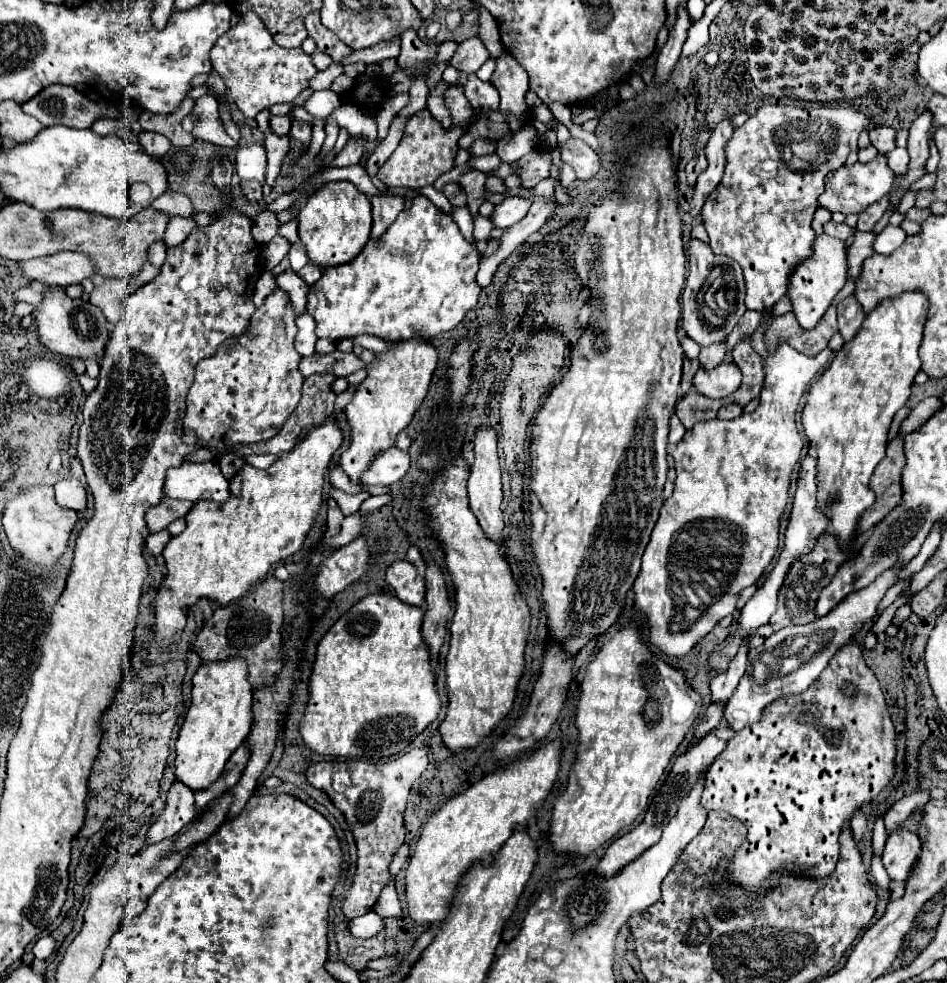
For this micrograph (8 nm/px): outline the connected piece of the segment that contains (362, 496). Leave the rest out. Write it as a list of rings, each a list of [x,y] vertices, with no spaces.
[[[332,486],[330,496],[337,501],[342,513],[345,516],[349,516],[357,512],[360,509],[361,503],[371,495],[369,495],[366,490],[362,490],[356,495],[347,495],[343,493],[343,491],[339,491],[339,489]]]

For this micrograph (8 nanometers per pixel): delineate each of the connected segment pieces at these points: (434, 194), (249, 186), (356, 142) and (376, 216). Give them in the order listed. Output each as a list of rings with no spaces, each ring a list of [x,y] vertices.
[[[432,185],[420,189],[420,194],[429,198],[444,213],[450,214],[452,205],[441,191],[437,191]]]
[[[243,181],[241,189],[243,189],[243,195],[253,203],[263,197],[263,187],[261,187],[259,181]]]
[[[351,137],[345,147],[335,155],[335,159],[331,161],[329,167],[347,167],[347,165],[357,165],[363,157],[363,149],[365,149],[365,141],[361,137]]]
[[[381,191],[379,195],[371,197],[371,205],[373,205],[371,239],[379,239],[379,235],[387,229],[387,225],[391,225],[391,221],[395,221],[395,217],[403,211],[405,197]]]

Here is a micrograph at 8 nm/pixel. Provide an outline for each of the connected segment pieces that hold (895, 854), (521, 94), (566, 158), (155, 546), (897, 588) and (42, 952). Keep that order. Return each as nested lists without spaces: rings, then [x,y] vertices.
[[[903,827],[891,831],[887,835],[883,849],[883,865],[889,877],[895,881],[905,881],[919,851],[921,851],[921,841],[917,833],[907,831]]]
[[[503,53],[497,59],[497,67],[491,75],[491,85],[499,91],[499,97],[501,97],[499,111],[513,113],[523,125],[529,123],[529,117],[525,115],[525,111],[529,109],[525,103],[527,71],[523,71],[523,67],[519,67],[519,63],[511,59],[511,55]]]
[[[569,137],[561,145],[561,161],[575,169],[577,179],[589,179],[599,169],[597,153],[585,141],[575,139],[575,137]]]
[[[159,531],[159,533],[153,533],[153,535],[149,535],[149,539],[147,539],[147,549],[151,551],[151,555],[161,555],[163,553],[163,547],[169,543],[169,535],[167,535],[167,531]]]
[[[912,576],[907,578],[904,581],[900,581],[892,586],[885,594],[881,600],[878,608],[877,614],[880,615],[888,606],[890,606],[902,593],[903,589],[909,585],[911,582]]]
[[[41,937],[41,939],[33,945],[33,955],[35,955],[37,959],[47,959],[53,951],[55,951],[55,939],[53,939],[53,937]]]

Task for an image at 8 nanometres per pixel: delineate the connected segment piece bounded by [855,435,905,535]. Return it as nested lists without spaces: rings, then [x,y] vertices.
[[[897,435],[889,447],[885,459],[879,463],[879,467],[873,471],[871,477],[871,489],[875,491],[875,503],[857,521],[855,535],[861,535],[869,531],[879,519],[883,519],[893,507],[899,505],[901,499],[901,469],[905,467],[905,455],[903,455],[903,439]]]

